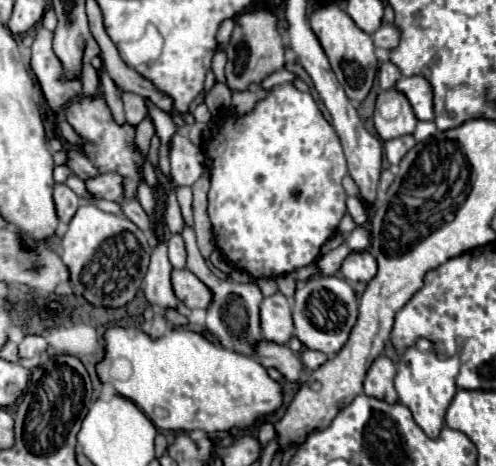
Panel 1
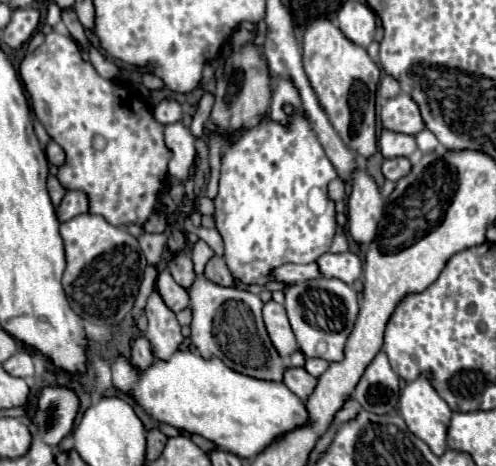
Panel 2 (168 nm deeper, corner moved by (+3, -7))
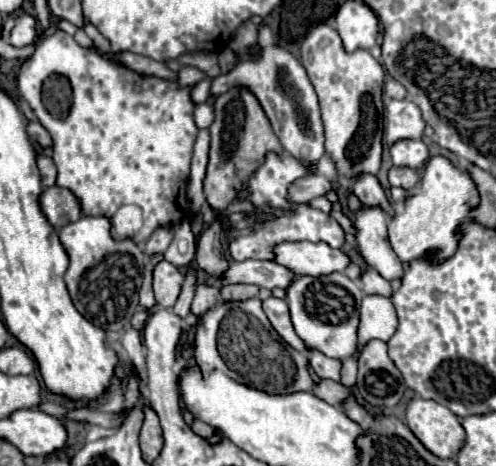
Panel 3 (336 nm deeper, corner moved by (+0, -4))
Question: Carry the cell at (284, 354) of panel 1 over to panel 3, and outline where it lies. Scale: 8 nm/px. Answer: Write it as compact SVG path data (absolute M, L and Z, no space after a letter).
M320 380L318 384L314 384L314 390L312 390L314 396L322 398L324 402L332 404L332 406L340 406L346 398L346 388L340 384L340 382L334 382L334 380Z

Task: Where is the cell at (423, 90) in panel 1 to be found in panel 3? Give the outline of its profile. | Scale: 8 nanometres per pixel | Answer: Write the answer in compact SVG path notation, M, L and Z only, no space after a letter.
M406 100L406 102L388 102L386 110L384 110L384 130L386 130L386 140L388 144L394 144L398 140L404 138L412 138L418 140L422 138L424 132L424 118L420 108Z

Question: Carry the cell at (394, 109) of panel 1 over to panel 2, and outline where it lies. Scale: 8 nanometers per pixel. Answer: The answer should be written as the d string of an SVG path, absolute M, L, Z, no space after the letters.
M383 129L381 137L379 137L379 149L387 159L395 159L395 157L409 157L415 149L415 137L411 135L403 135L403 133L393 133Z

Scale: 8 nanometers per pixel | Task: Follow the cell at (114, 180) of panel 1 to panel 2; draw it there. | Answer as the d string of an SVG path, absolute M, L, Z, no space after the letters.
M67 191L67 195L63 195L63 203L59 203L59 207L55 207L57 219L59 221L67 221L73 219L75 215L83 215L87 213L87 197L81 191Z

